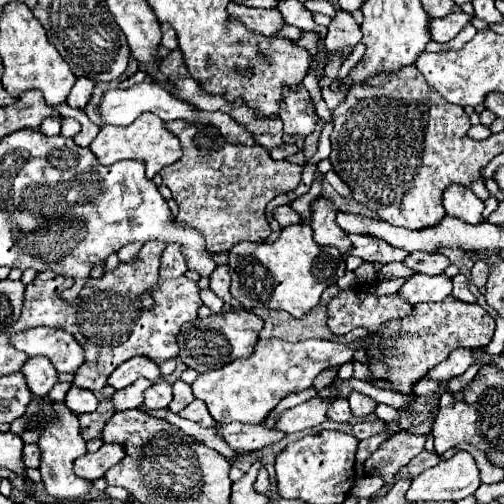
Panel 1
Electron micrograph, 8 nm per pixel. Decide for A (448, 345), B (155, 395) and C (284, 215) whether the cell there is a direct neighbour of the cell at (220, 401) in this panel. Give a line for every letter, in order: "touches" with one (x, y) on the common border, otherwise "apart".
A: touches (371, 342)
B: apart
C: apart

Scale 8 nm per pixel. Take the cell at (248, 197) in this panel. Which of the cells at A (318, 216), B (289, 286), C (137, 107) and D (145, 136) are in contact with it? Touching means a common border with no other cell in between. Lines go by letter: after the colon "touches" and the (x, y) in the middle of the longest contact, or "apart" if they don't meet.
A: apart
B: touches (244, 241)
C: touches (213, 127)
D: touches (179, 145)

